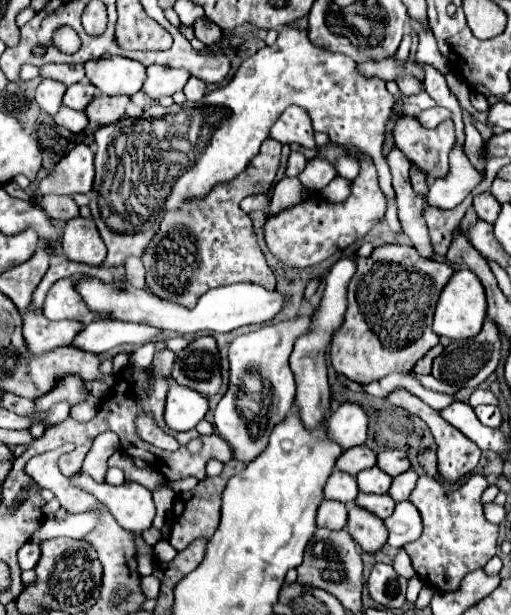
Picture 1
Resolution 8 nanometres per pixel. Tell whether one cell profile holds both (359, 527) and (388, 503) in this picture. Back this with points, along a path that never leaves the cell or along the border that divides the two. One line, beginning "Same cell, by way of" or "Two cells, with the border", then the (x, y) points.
Two cells, with the border (352, 504), (365, 508), (368, 512), (372, 512), (372, 514), (375, 514), (384, 521)

